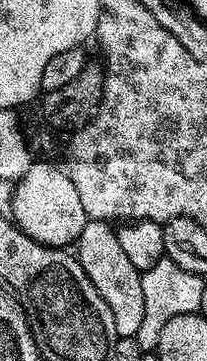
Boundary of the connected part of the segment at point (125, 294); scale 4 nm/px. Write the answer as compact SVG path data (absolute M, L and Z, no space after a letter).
M88 220L79 227L73 242L81 268L85 268L85 276L97 288L101 300L109 304L109 312L113 312L113 324L119 338L134 338L144 319L144 295L141 292L142 273L133 266L133 260L125 256L125 248L121 248L116 227L102 220Z

